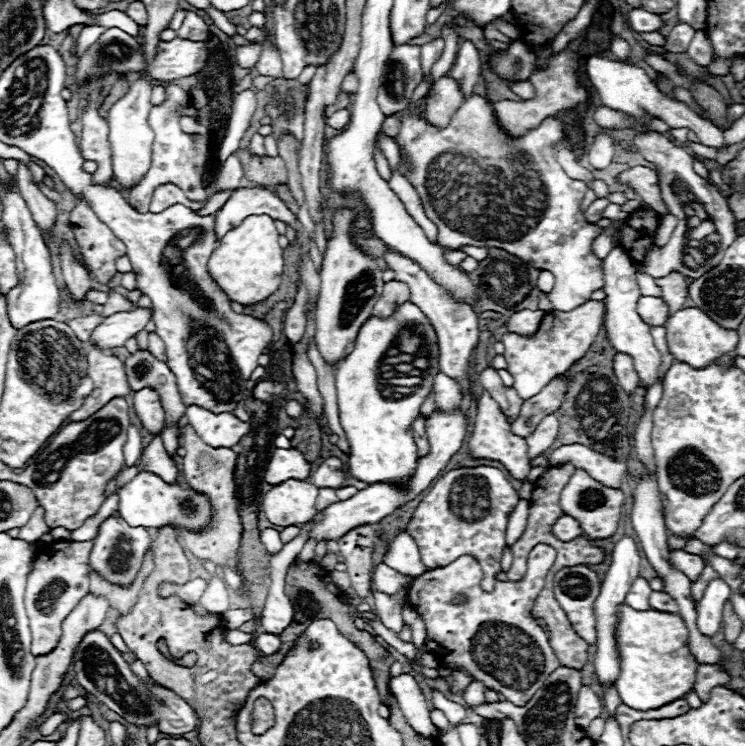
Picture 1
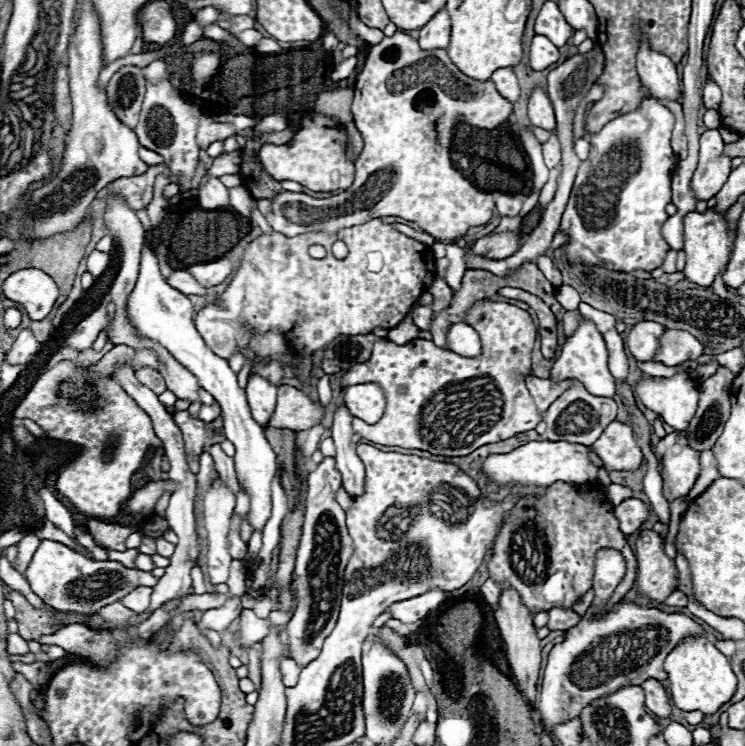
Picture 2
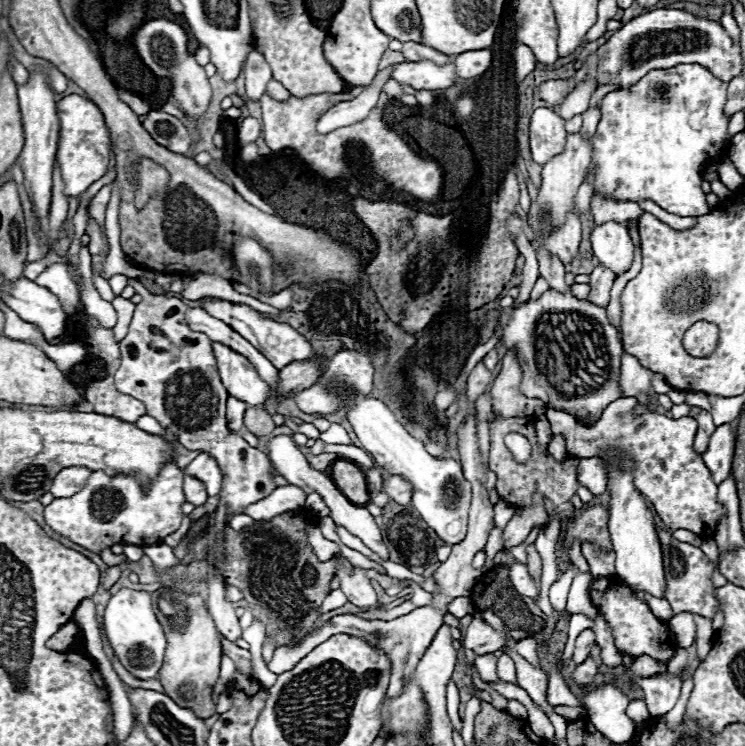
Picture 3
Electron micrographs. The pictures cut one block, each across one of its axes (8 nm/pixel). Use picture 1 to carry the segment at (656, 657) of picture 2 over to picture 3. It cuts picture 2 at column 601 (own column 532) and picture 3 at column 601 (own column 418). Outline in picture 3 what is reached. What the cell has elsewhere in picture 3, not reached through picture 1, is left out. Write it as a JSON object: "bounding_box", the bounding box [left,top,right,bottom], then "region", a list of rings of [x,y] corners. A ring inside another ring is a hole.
{"bounding_box":[590,574,678,662],"region":[[[616,574],[598,576],[596,580],[592,580],[590,600],[598,608],[598,612],[604,616],[604,620],[610,624],[614,644],[616,644],[620,654],[628,654],[628,656],[634,656],[634,658],[646,654],[646,656],[652,656],[658,662],[670,662],[672,660],[672,656],[678,650],[676,636],[672,634],[668,624],[664,624],[660,618],[656,618],[650,612],[648,602],[636,598],[632,594],[630,586],[626,586]]]}

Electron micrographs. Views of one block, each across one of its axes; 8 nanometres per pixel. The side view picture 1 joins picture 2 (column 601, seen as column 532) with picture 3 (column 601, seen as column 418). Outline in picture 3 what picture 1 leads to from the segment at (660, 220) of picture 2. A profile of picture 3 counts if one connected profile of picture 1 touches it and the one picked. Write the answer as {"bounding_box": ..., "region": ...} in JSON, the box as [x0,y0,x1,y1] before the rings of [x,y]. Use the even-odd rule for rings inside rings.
{"bounding_box":[586,64,728,216],"region":[[[678,64],[674,68],[664,68],[664,70],[650,70],[646,76],[642,76],[634,86],[630,88],[622,88],[616,92],[610,92],[602,98],[600,110],[602,110],[602,118],[598,122],[596,134],[592,136],[592,164],[588,168],[586,174],[590,174],[594,170],[594,178],[592,178],[592,188],[596,194],[608,196],[610,200],[624,200],[624,202],[642,202],[642,200],[652,200],[656,202],[660,208],[668,210],[670,214],[676,216],[704,216],[710,212],[710,206],[706,204],[706,194],[702,192],[700,184],[702,184],[702,166],[710,160],[720,160],[718,156],[724,154],[726,148],[726,140],[728,140],[728,116],[724,114],[724,106],[726,106],[726,88],[728,82],[716,78],[706,66],[702,64]]]}

